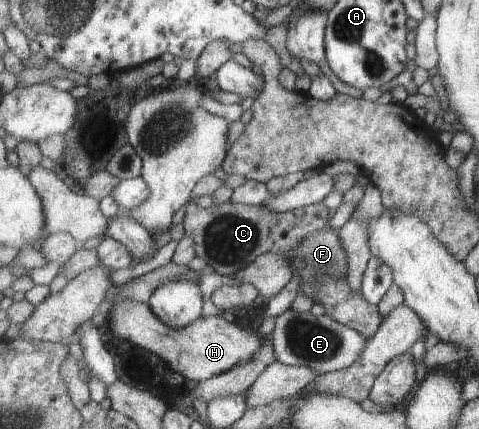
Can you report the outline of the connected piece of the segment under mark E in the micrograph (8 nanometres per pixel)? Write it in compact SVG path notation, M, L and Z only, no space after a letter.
M290 309L276 317L276 324L271 333L276 348L276 358L289 367L309 367L318 374L335 370L349 369L361 359L368 339L352 327L339 323L326 313L322 316Z

